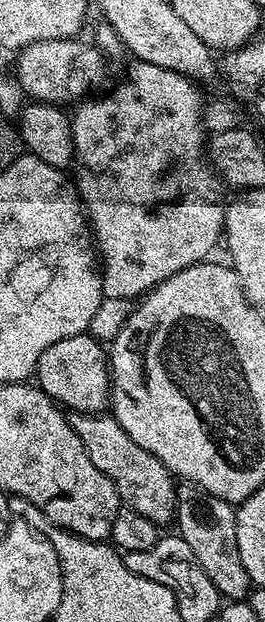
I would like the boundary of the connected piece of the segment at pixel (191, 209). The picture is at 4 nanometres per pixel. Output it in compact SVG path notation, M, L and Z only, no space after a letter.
M132 61L132 66L127 70L127 79L124 82L119 82L115 86L115 90L108 92L104 98L91 98L88 102L80 101L78 105L70 111L69 117L71 120L71 136L73 138L73 152L75 160L73 163L73 185L79 191L79 200L83 204L84 211L89 219L89 225L93 231L93 241L97 247L98 257L101 259L101 273L103 276L103 297L104 298L130 298L138 299L140 296L147 293L148 290L155 289L156 286L166 280L169 276L173 276L177 272L181 272L185 268L189 268L193 264L204 261L208 257L207 254L215 245L220 245L221 239L224 237L225 231L223 228L223 216L225 213L225 197L223 198L223 190L225 191L224 183L221 181L218 174L215 173L210 161L205 157L205 102L203 106L203 94L194 86L192 79L185 75L178 74L176 71L169 71L165 68L157 67L156 64L149 64L141 61Z

